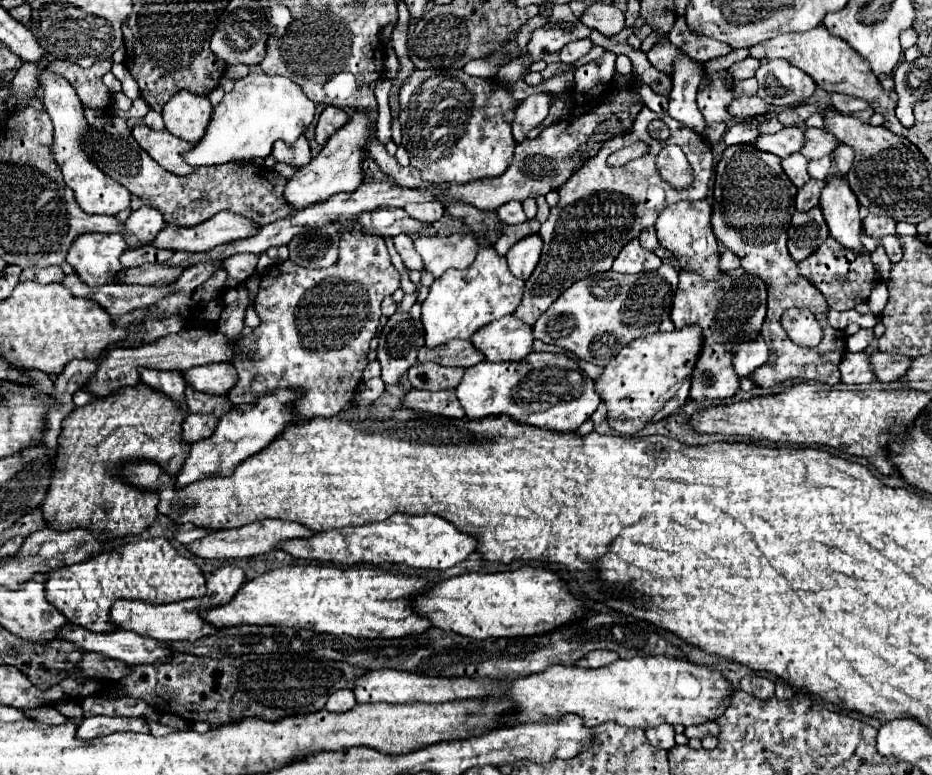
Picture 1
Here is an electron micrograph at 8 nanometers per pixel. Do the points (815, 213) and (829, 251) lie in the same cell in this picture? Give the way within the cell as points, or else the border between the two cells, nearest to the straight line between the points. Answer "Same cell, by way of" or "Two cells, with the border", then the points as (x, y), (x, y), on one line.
Two cells, with the border (798, 263), (808, 258), (810, 254), (813, 254), (814, 250), (817, 250), (818, 246), (821, 246), (822, 242), (825, 242), (829, 235)

